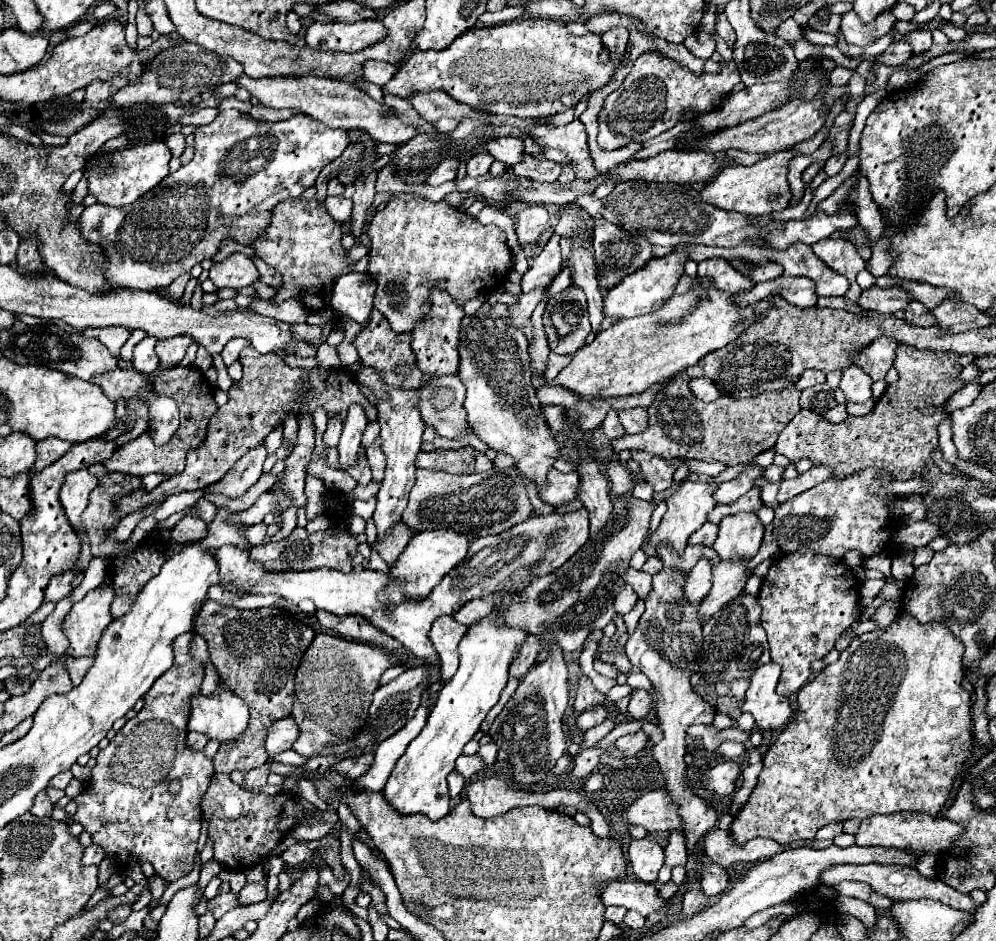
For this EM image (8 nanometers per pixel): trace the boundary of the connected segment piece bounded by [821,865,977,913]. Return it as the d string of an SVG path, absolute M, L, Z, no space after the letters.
M837 865L833 869L823 871L821 875L821 883L825 885L837 885L839 881L849 879L849 881L865 881L873 887L873 891L877 891L879 895L889 897L891 901L909 901L909 899L935 899L943 905L949 905L953 909L963 909L967 913L975 913L977 911L977 903L971 899L971 895L961 893L949 885L945 885L939 879L925 879L921 877L915 869L907 869L903 865Z

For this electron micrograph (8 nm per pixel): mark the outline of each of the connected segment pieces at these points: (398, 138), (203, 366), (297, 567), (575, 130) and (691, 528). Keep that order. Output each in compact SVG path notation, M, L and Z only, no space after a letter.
M241 75L237 79L241 87L245 87L253 97L257 97L265 107L271 109L285 109L285 107L295 107L301 109L301 113L325 123L327 127L335 129L365 129L375 141L385 141L385 143L405 143L417 133L429 133L435 131L431 123L419 121L415 125L405 125L397 117L391 121L381 121L381 115L389 109L385 105L375 103L367 93L359 91L355 85L337 81L337 79L319 79L319 77L303 77L303 79L293 79L293 77L263 77L263 79L251 79L247 75Z
M199 345L199 349L197 349L197 359L195 359L195 363L193 363L197 369L201 369L201 371L207 371L211 365L213 365L213 359L209 357L209 353L203 349L203 345Z
M295 527L289 537L281 541L269 541L251 549L251 559L263 563L267 573L287 573L287 571L313 571L313 569L337 569L349 573L353 569L351 559L357 553L357 537L351 533L309 533L303 527Z
M573 119L565 127L535 127L525 133L529 133L543 147L547 159L555 163L571 161L575 163L577 177L595 177L597 171L587 153L585 127L579 119Z
M683 481L683 487L677 487L677 491L665 499L667 503L667 513L661 519L657 531L651 533L647 545L653 549L659 549L659 541L667 543L673 547L675 553L683 553L683 549L687 547L687 539L691 533L695 533L705 521L707 521L707 513L715 507L715 499L713 499L713 483L691 483L691 481Z

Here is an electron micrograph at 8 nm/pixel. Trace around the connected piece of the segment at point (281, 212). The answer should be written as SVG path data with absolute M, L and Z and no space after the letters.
M297 197L275 205L267 229L261 231L251 243L257 257L261 257L283 277L283 283L275 289L271 303L281 305L287 299L297 299L311 313L333 311L331 293L335 279L351 273L355 265L355 261L349 257L349 251L341 245L341 235L343 225L327 213L323 201L305 201Z

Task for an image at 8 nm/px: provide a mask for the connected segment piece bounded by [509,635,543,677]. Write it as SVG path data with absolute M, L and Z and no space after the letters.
M527 635L527 639L523 641L523 645L517 651L517 657L513 659L513 663L509 667L509 675L511 677L523 677L535 665L541 649L543 649L541 639L537 635Z

